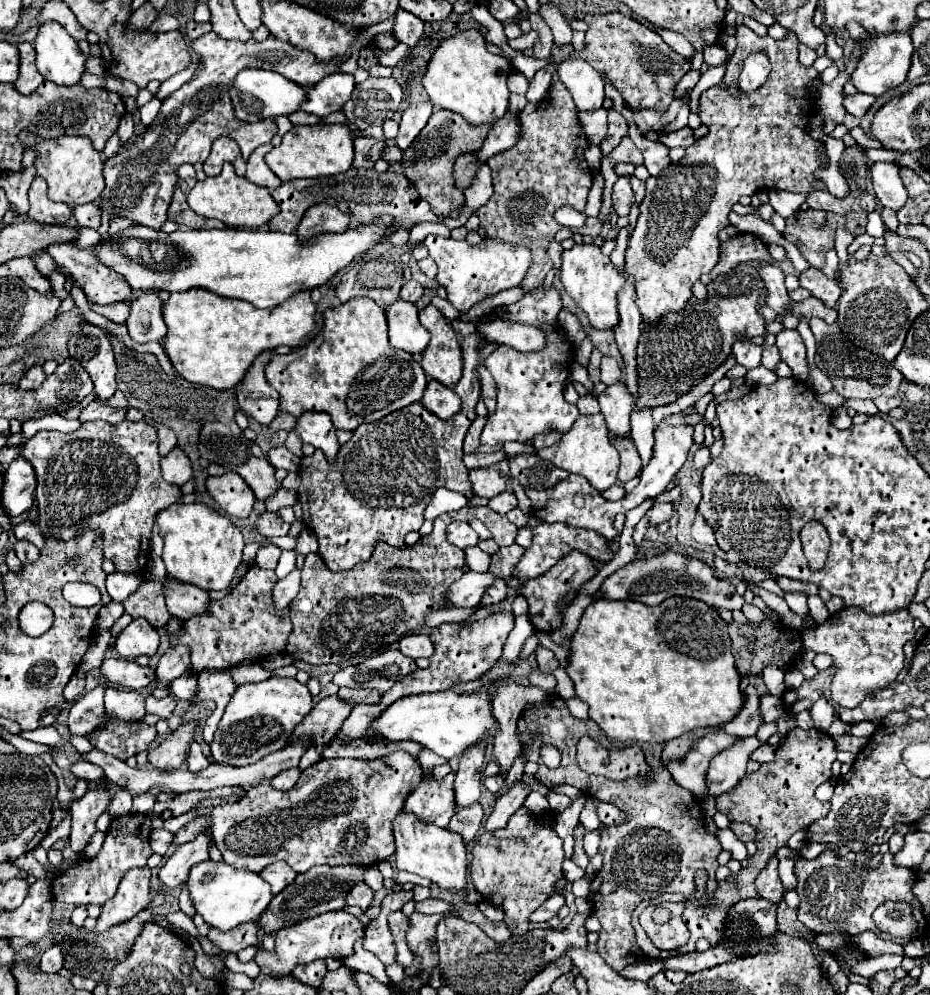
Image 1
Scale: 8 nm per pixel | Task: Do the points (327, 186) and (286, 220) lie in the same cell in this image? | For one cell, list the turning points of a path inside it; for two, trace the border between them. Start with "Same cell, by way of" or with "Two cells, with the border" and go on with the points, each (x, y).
Same cell, by way of (299, 211)

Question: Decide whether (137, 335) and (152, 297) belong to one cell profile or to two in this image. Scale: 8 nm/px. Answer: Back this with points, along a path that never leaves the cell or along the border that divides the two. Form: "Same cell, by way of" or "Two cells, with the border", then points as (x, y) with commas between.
Same cell, by way of (135, 331)

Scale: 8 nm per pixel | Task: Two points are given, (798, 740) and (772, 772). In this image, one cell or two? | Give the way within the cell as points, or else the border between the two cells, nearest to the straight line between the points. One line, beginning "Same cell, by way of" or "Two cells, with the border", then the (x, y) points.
Same cell, by way of (785, 753)

